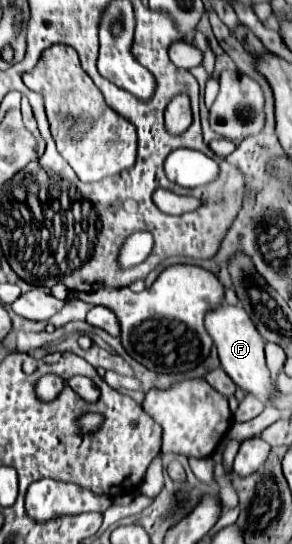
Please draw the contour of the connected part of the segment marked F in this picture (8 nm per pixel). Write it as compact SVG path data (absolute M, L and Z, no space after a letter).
M221 302L215 310L209 310L209 314L205 316L205 328L217 346L221 368L227 372L227 376L239 388L251 392L255 398L261 396L261 400L269 406L271 404L269 394L273 394L273 382L269 378L265 354L263 354L265 340L253 326L249 314L245 314L245 310L241 310L241 306L231 306L227 302Z

